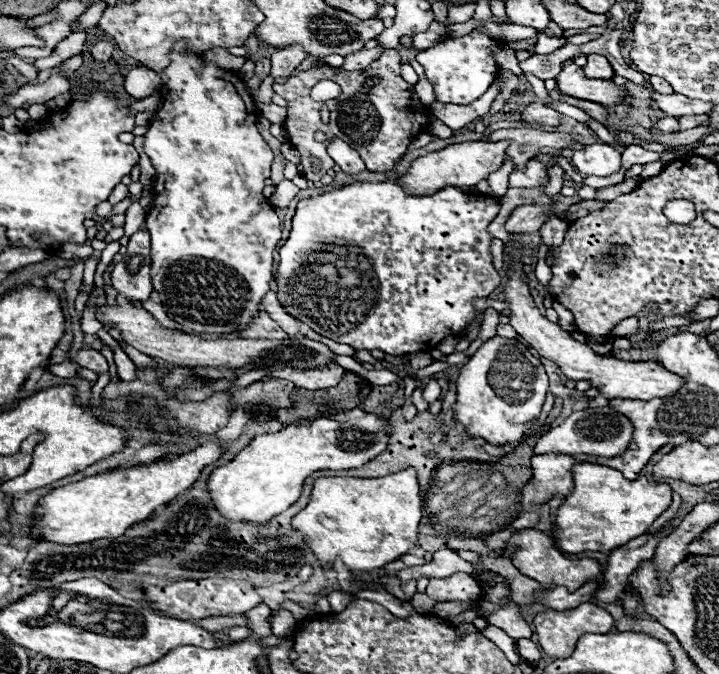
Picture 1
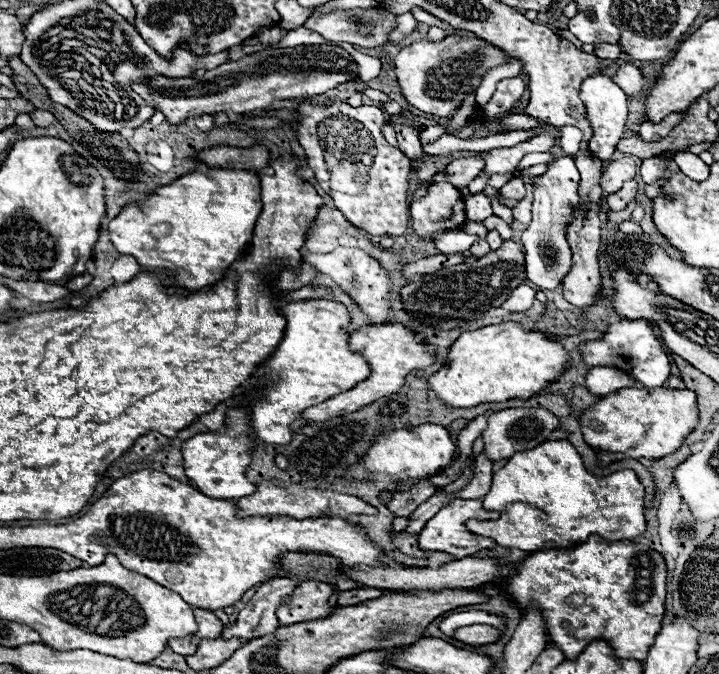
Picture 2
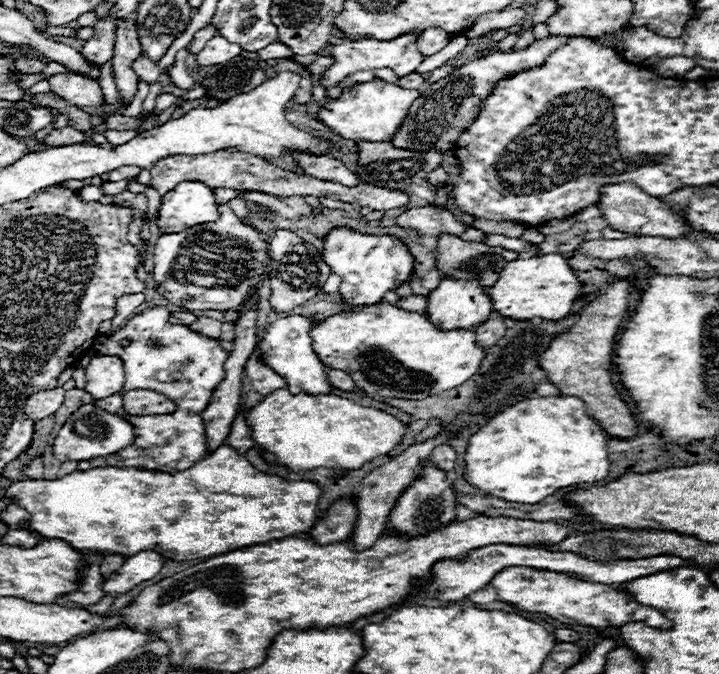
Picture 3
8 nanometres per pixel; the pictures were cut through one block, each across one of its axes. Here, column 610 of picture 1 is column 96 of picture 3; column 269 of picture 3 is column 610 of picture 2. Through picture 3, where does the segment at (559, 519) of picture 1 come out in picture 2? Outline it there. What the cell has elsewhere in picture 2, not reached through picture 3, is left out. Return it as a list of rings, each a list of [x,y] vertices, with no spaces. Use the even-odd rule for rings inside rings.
[[[550,440],[544,442],[532,450],[524,450],[514,454],[504,468],[494,472],[492,488],[482,498],[482,504],[486,510],[496,510],[500,514],[506,514],[506,508],[514,502],[530,504],[538,510],[542,510],[546,516],[538,516],[538,520],[510,520],[506,516],[500,516],[500,520],[482,522],[482,520],[470,520],[468,530],[478,536],[494,538],[496,544],[506,548],[518,548],[524,552],[536,552],[536,550],[568,550],[570,546],[582,544],[588,536],[598,534],[604,540],[616,542],[616,540],[632,540],[644,534],[646,520],[644,520],[644,486],[640,484],[634,470],[620,470],[610,476],[594,476],[586,470],[582,456],[568,440]]]

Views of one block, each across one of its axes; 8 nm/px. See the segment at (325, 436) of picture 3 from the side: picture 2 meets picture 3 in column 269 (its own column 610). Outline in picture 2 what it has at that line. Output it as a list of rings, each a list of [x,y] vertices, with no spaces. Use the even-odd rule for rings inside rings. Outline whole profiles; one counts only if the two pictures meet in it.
[[[622,388],[596,402],[582,416],[584,440],[596,448],[618,454],[620,458],[658,460],[676,452],[686,436],[696,428],[700,410],[692,390],[666,388]]]

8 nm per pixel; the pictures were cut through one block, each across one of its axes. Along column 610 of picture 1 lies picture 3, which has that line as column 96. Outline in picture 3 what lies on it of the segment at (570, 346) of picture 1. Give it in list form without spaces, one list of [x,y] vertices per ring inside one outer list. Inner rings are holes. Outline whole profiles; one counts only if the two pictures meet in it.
[[[94,356],[86,368],[86,392],[98,398],[118,394],[124,386],[124,368],[118,356]]]

